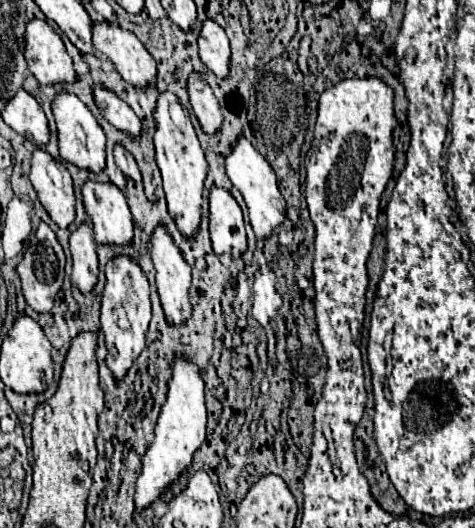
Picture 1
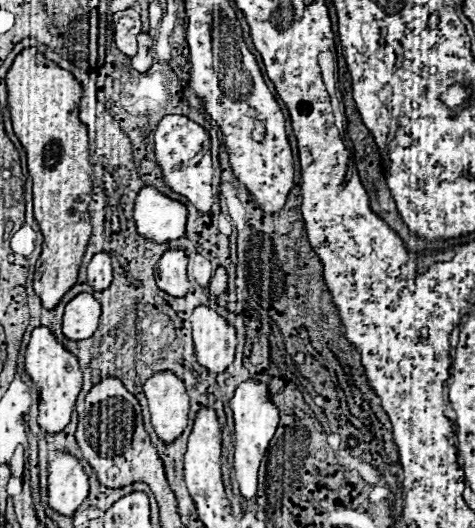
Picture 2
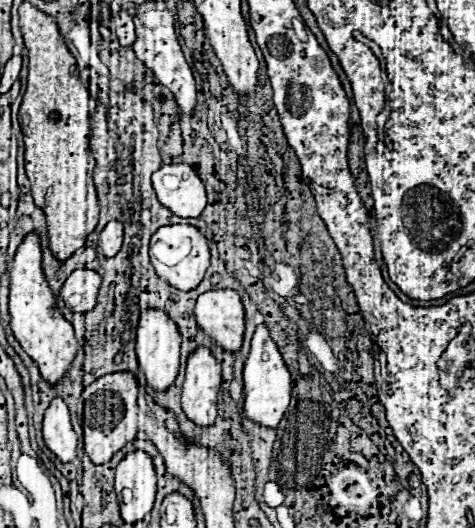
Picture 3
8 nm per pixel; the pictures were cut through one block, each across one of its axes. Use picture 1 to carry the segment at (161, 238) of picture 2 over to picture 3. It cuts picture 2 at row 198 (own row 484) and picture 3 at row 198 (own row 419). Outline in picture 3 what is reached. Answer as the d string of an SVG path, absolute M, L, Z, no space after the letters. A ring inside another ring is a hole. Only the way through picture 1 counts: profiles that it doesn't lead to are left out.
M164 164L152 174L158 200L182 218L198 218L206 206L206 190L188 164Z

